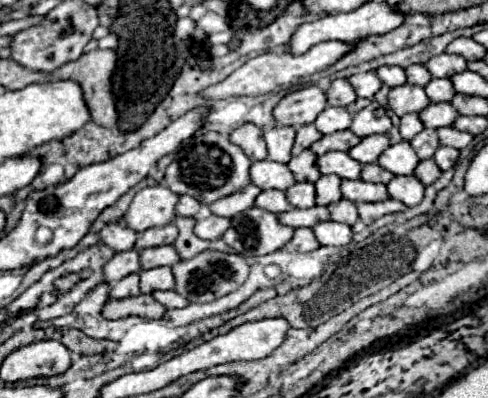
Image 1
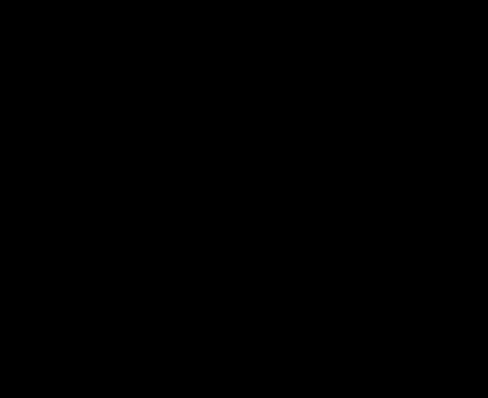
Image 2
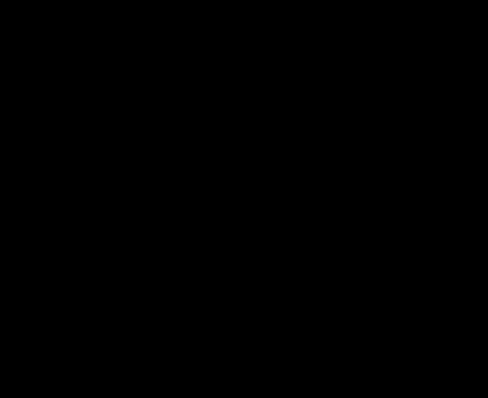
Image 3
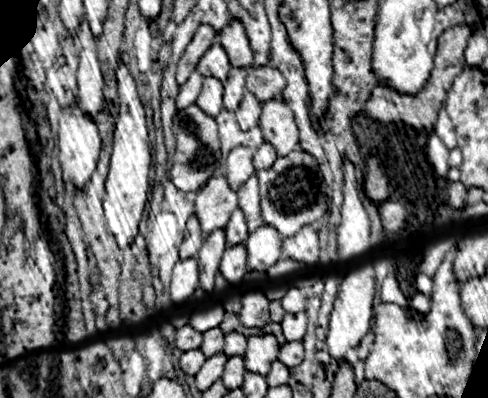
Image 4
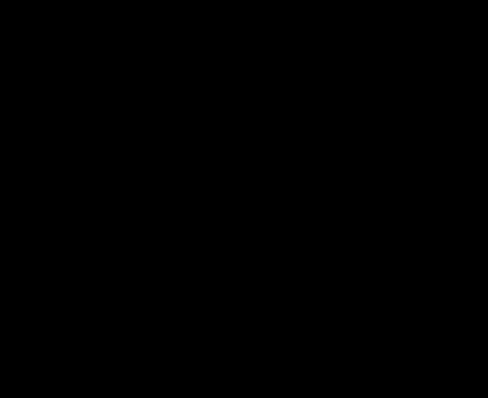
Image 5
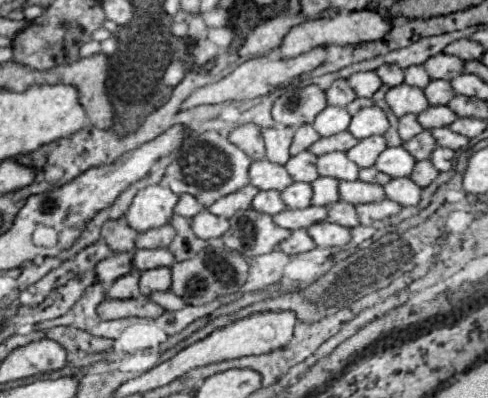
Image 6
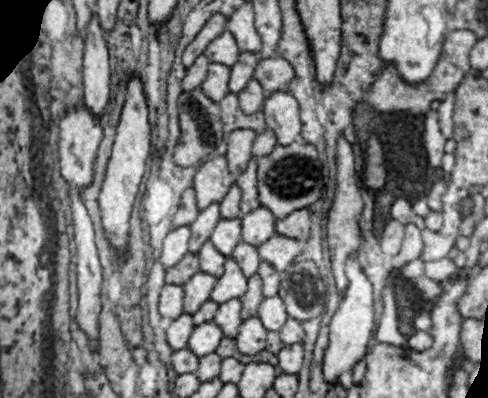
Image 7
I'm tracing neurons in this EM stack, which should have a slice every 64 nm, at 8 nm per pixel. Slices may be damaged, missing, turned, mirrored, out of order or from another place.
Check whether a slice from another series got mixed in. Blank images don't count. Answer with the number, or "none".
none

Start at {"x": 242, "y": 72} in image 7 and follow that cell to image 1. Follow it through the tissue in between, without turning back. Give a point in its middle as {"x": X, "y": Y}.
{"x": 157, "y": 257}

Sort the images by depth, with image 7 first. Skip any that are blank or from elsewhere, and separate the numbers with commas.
7, 4, 6, 1

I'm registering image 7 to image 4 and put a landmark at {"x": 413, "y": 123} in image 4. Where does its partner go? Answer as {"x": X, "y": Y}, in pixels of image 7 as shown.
{"x": 415, "y": 117}

